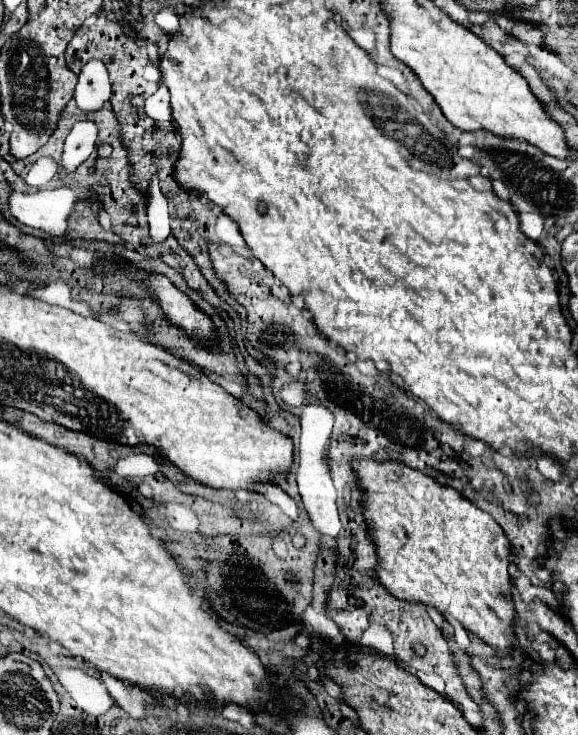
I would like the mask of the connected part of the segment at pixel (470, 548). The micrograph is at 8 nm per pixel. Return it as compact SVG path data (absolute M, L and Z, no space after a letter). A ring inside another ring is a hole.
M352 458L350 460L350 468L354 470L356 478L358 478L358 486L360 490L364 492L362 496L362 514L364 514L364 522L366 522L366 528L368 528L368 536L372 538L374 546L376 546L376 556L378 556L378 564L376 564L376 574L378 574L378 580L396 596L396 598L402 598L406 602L412 602L412 604L422 604L426 608L434 608L434 610L440 610L440 612L446 612L450 616L454 616L468 632L480 636L486 644L490 644L496 652L500 654L512 654L512 646L514 644L514 634L512 634L512 622L514 622L514 608L512 608L512 600L510 600L510 588L512 588L512 582L510 582L510 574L508 574L508 568L512 564L512 550L510 550L510 542L508 538L504 536L502 528L496 524L496 520L482 512L480 508L476 508L468 498L464 498L462 494L458 494L458 490L450 488L450 486L444 486L444 484L438 484L434 478L402 464L402 462L392 462L392 460L384 460L384 462L378 462L374 458Z

